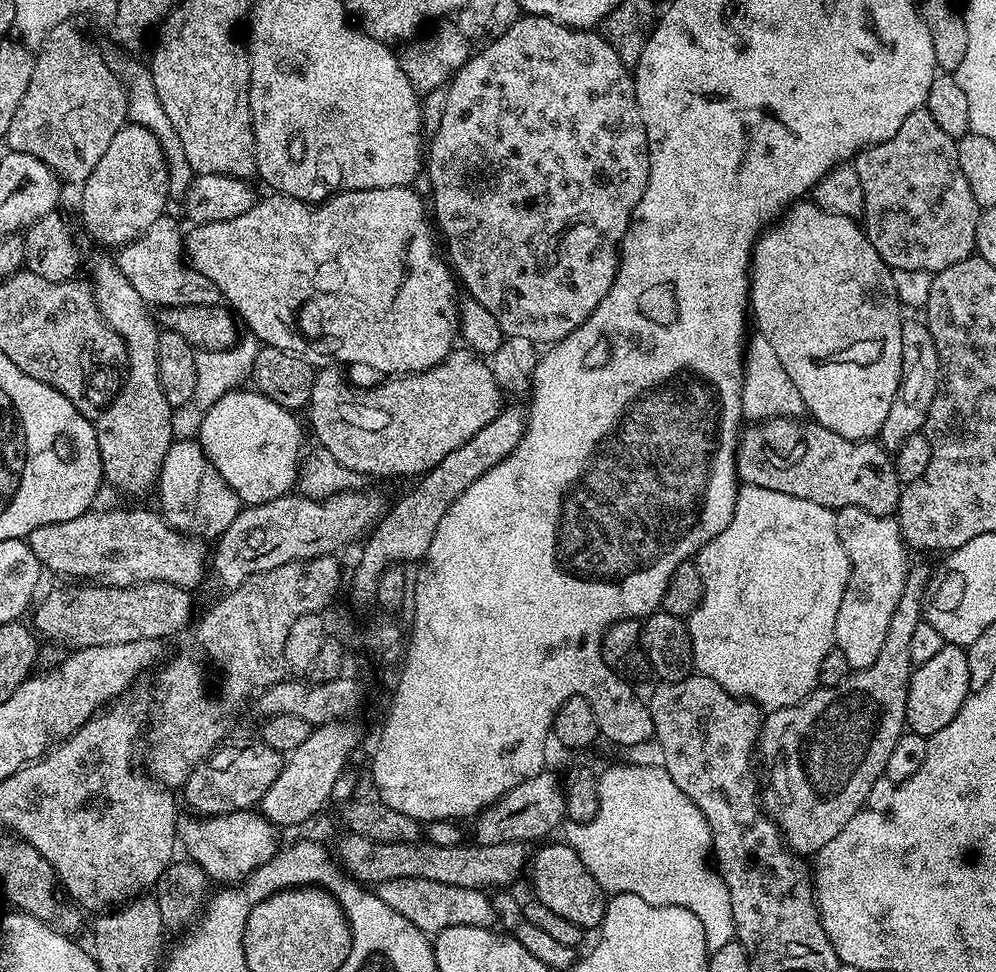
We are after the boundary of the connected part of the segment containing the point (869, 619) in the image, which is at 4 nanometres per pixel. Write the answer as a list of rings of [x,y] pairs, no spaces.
[[[842,508],[836,512],[836,529],[850,558],[852,573],[834,622],[835,647],[846,658],[849,669],[871,668],[886,642],[894,606],[898,606],[898,598],[904,593],[909,553],[900,533],[900,523],[892,516],[875,516],[861,508]]]

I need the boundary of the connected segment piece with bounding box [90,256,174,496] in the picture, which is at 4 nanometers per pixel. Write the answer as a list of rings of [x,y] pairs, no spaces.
[[[100,256],[92,264],[92,280],[90,279],[90,291],[95,297],[96,306],[108,325],[115,330],[118,338],[126,346],[126,358],[128,366],[124,373],[124,383],[120,386],[120,392],[113,398],[107,408],[95,417],[94,420],[94,452],[100,455],[100,468],[104,476],[120,492],[128,496],[140,496],[148,487],[155,485],[160,479],[162,462],[166,458],[168,448],[174,443],[172,436],[172,415],[174,409],[169,404],[163,388],[160,386],[160,333],[154,316],[148,313],[144,300],[140,297],[137,285],[122,274],[119,263],[108,256]]]

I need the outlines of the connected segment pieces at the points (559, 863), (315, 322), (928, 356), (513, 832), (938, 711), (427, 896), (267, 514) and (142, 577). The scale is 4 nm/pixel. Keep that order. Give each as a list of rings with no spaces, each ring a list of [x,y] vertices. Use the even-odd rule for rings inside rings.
[[[544,842],[539,845],[540,848],[531,853],[530,856],[530,872],[532,868],[532,888],[536,891],[535,899],[542,906],[546,906],[550,910],[554,910],[554,914],[562,914],[562,918],[566,918],[566,922],[574,922],[581,930],[599,929],[600,923],[604,920],[604,906],[606,903],[606,893],[603,888],[598,886],[598,882],[590,874],[590,870],[586,870],[586,866],[582,862],[582,858],[578,858],[578,854],[566,842],[560,844],[548,844],[552,842]]]
[[[405,186],[353,192],[340,190],[329,195],[332,197],[325,204],[299,200],[287,194],[268,196],[265,200],[263,197],[257,199],[252,208],[246,210],[246,214],[238,214],[238,218],[189,227],[189,232],[183,237],[182,248],[183,251],[188,251],[189,262],[232,303],[231,311],[240,312],[239,319],[248,323],[247,331],[261,345],[292,352],[313,366],[361,364],[362,367],[373,368],[376,372],[388,372],[384,374],[424,372],[427,368],[441,364],[453,352],[455,344],[452,343],[458,340],[458,282],[449,261],[441,253],[441,257],[436,253],[436,244],[432,241],[434,228],[430,223],[426,204],[420,201],[420,196],[414,189],[415,187]]]
[[[905,319],[902,325],[902,378],[898,394],[894,398],[894,406],[890,406],[890,414],[886,414],[886,422],[882,422],[882,430],[878,437],[879,443],[885,449],[901,448],[909,438],[923,429],[939,388],[940,359],[928,325],[923,319]]]
[[[551,770],[535,773],[530,778],[526,778],[526,782],[522,782],[518,786],[514,786],[500,799],[494,801],[489,808],[484,809],[475,817],[476,836],[475,843],[478,844],[505,844],[506,842],[525,842],[543,841],[552,831],[559,829],[565,823],[566,813],[564,811],[564,790],[562,780],[559,775],[555,776]]]
[[[945,644],[942,650],[938,650],[936,657],[930,658],[930,662],[922,662],[912,669],[906,698],[907,727],[919,736],[938,734],[942,726],[950,726],[954,714],[962,710],[972,691],[967,651],[958,644]]]
[[[390,878],[375,885],[374,891],[390,910],[398,910],[402,918],[414,922],[425,934],[435,934],[450,926],[492,928],[497,923],[489,895],[479,888],[446,886],[446,882],[430,882],[430,878]]]
[[[361,487],[359,490],[334,493],[324,499],[312,499],[303,494],[289,494],[279,496],[265,504],[253,504],[241,507],[240,513],[226,526],[226,530],[215,541],[216,549],[210,552],[210,572],[216,575],[218,583],[224,590],[237,588],[254,574],[274,570],[274,566],[282,566],[286,562],[295,560],[309,560],[315,556],[327,556],[339,553],[343,544],[351,540],[359,541],[384,515],[386,503],[380,492],[372,488]]]
[[[116,508],[113,512],[95,512],[89,510],[81,514],[78,518],[70,518],[70,522],[58,522],[57,524],[47,524],[46,526],[38,526],[27,536],[30,550],[34,550],[34,558],[38,558],[41,569],[52,572],[57,572],[60,576],[101,576],[101,581],[107,582],[109,585],[125,588],[131,584],[145,584],[146,582],[170,582],[176,584],[180,588],[187,588],[189,590],[195,589],[195,584],[200,584],[204,580],[204,572],[206,576],[206,548],[204,548],[199,539],[191,536],[183,535],[176,531],[175,528],[170,527],[159,511],[152,510],[147,512],[144,508],[136,508],[133,512],[123,512],[122,509]]]

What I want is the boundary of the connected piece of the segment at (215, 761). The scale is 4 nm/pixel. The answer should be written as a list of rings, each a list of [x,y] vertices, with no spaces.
[[[256,738],[253,744],[228,744],[224,742],[210,753],[198,767],[192,769],[182,786],[184,800],[201,817],[226,815],[228,812],[252,810],[260,799],[274,786],[274,778],[282,770],[285,757],[278,750],[266,746]]]

